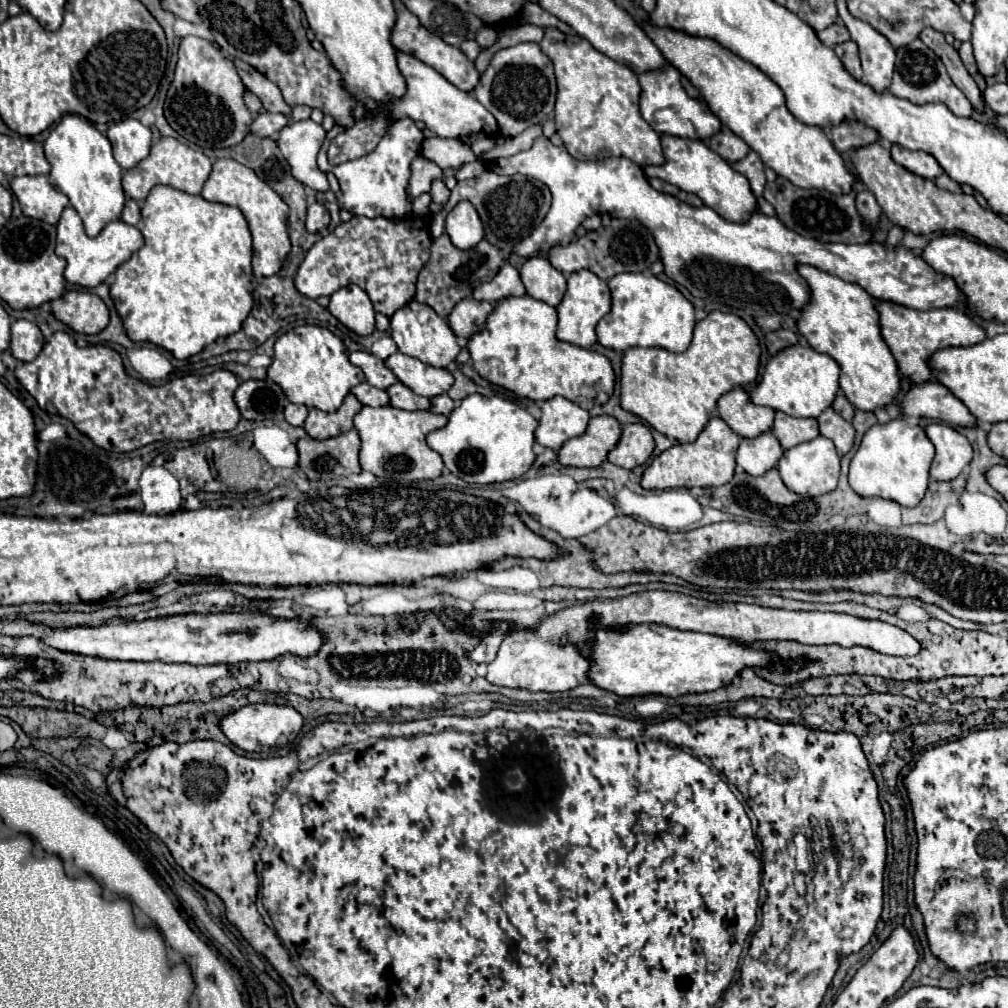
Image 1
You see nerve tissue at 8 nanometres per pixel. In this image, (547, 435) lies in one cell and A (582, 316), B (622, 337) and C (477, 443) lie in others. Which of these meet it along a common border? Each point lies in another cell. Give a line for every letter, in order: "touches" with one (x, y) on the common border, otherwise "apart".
A: apart
B: apart
C: touches (534, 432)

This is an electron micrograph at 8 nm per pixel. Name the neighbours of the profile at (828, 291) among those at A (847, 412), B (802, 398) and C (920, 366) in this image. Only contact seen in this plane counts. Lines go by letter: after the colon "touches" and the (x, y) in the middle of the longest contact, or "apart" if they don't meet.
A: touches (847, 398)
B: touches (829, 356)
C: touches (884, 340)

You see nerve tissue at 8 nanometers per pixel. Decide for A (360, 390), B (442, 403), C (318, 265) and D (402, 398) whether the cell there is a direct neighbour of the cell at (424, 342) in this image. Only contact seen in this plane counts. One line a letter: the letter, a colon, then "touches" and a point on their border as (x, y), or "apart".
A: apart
B: apart
C: touches (400, 308)
D: apart

